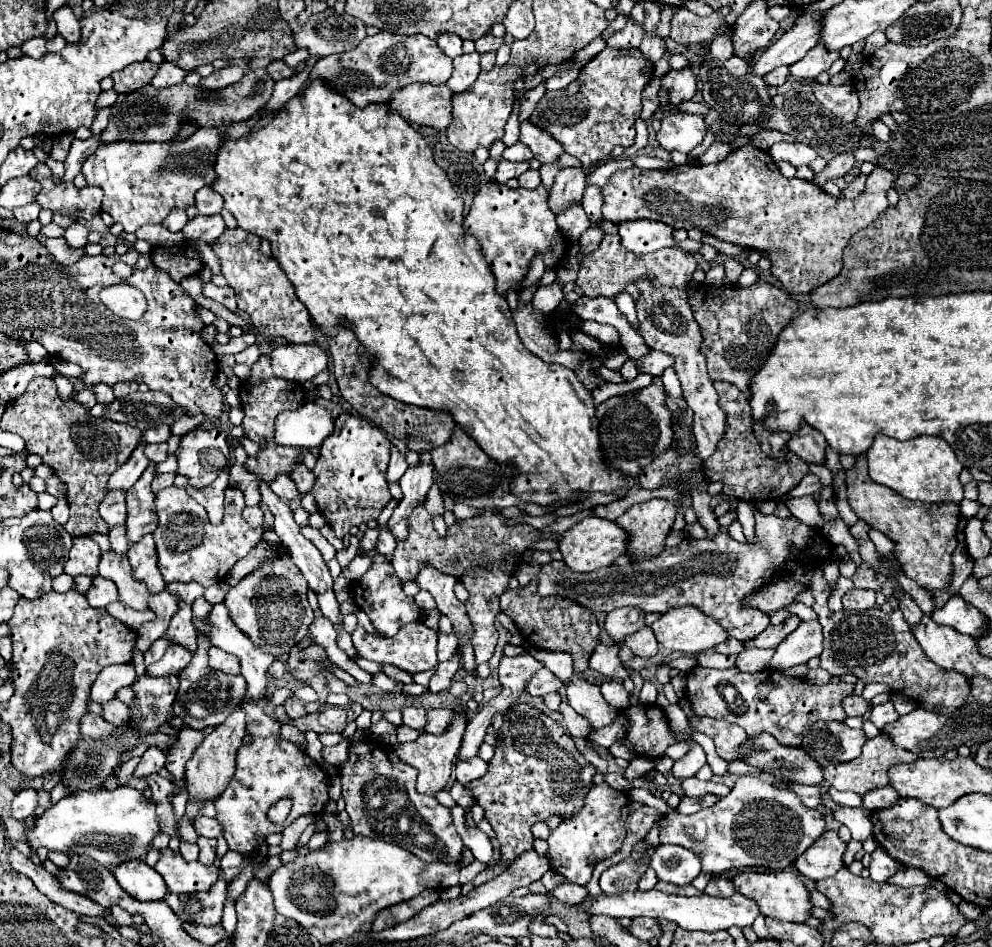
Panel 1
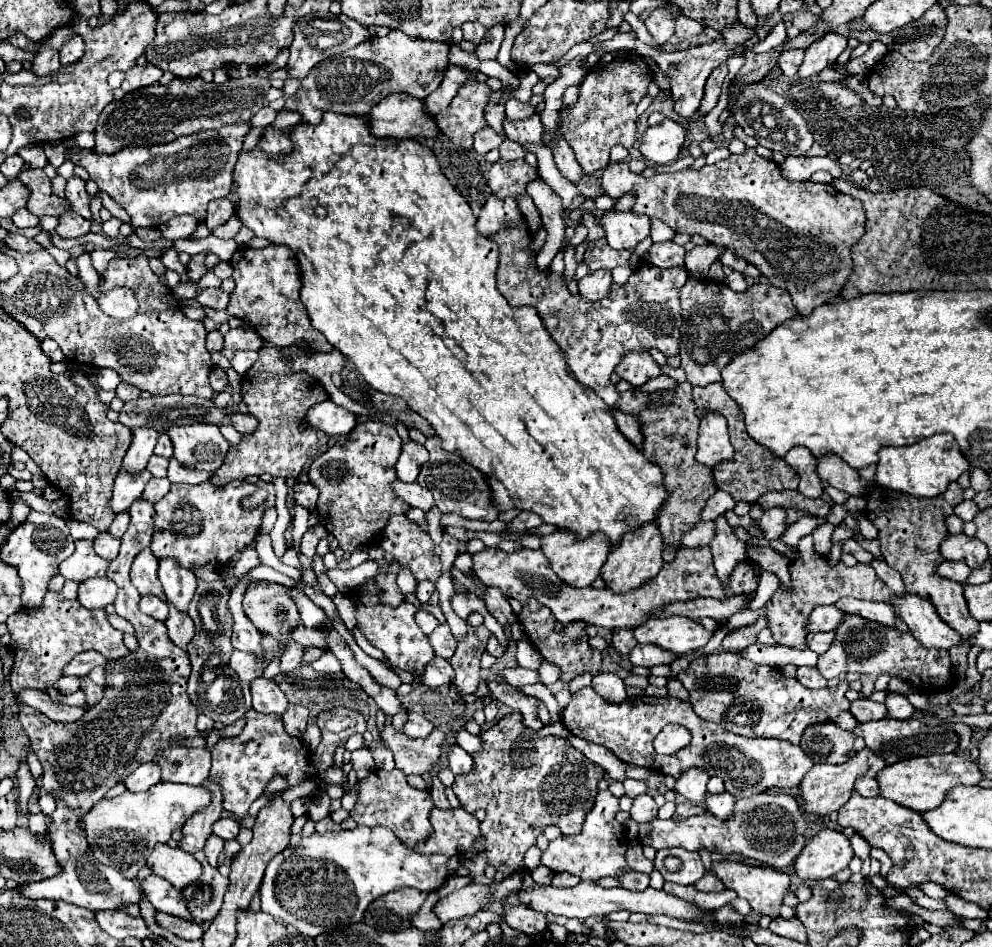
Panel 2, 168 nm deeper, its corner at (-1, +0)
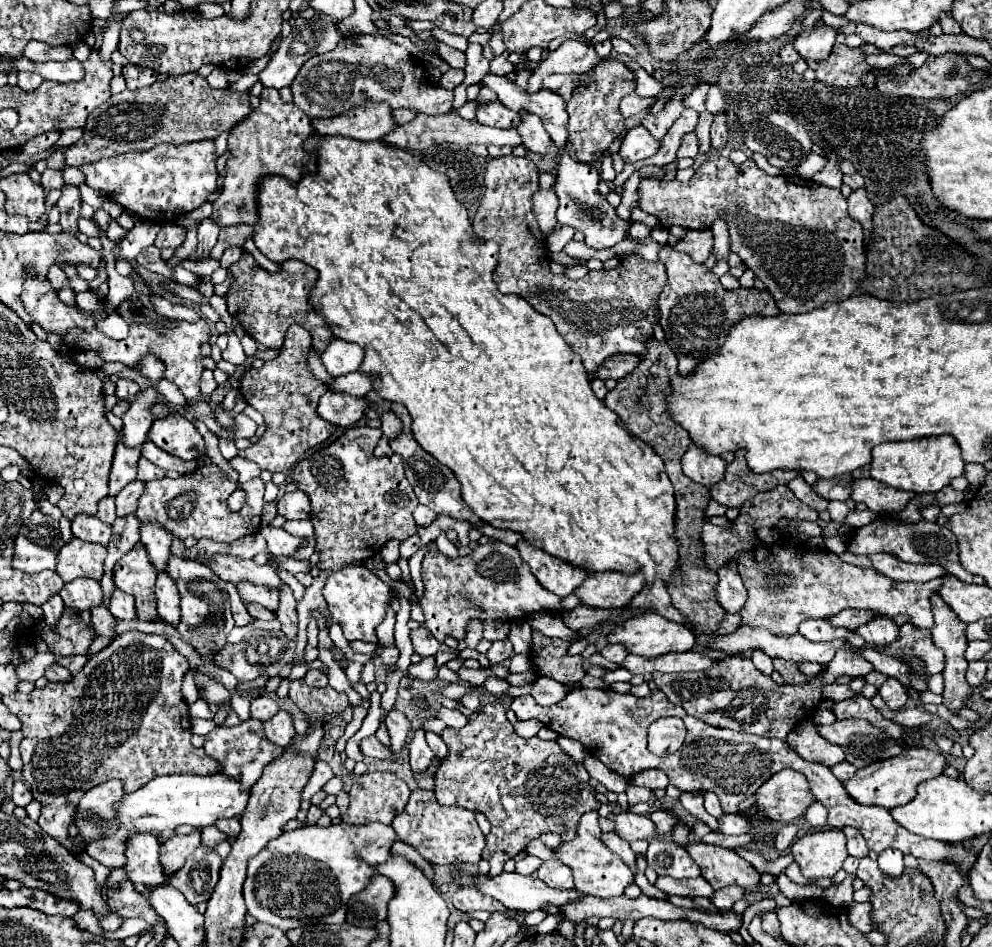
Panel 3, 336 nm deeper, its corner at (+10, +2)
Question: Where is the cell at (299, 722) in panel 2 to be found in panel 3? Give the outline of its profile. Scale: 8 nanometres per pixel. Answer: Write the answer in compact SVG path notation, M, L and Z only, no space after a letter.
M279 711L273 719L265 721L263 729L265 729L267 739L277 747L287 747L289 741L293 739L293 733L295 733L291 715L287 711Z

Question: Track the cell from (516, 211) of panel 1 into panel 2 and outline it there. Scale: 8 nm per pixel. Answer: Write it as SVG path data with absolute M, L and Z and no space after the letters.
M490 195L484 203L480 217L476 221L476 229L484 237L492 237L504 227L528 227L528 221L518 211L518 205L512 197L500 199L496 195Z

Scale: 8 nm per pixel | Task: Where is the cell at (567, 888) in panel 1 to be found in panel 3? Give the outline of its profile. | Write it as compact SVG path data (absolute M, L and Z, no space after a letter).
M543 861L541 867L537 869L539 879L553 887L553 889L571 889L573 887L573 875L567 865L559 861Z

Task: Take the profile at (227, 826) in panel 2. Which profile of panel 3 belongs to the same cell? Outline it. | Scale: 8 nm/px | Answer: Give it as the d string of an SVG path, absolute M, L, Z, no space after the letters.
M221 819L221 823L217 823L217 827L227 833L229 837L237 837L241 833L241 823L239 819Z

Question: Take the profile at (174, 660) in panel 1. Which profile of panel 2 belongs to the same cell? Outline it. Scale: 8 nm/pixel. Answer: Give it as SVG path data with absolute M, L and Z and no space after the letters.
M170 605L170 615L168 615L168 619L164 623L166 623L166 629L168 629L170 641L176 647L186 651L188 643L194 637L194 623L192 623L192 619L188 615L184 615L184 613L176 613L176 609L172 609L172 605Z

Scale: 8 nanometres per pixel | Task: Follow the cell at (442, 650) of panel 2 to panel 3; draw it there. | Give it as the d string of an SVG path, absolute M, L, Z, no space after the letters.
M417 627L411 631L411 643L413 643L415 653L419 653L421 657L431 657L439 651L437 639L433 639L433 635L425 631L425 627Z

